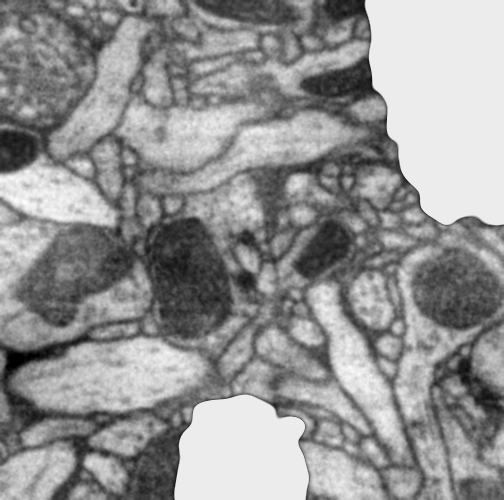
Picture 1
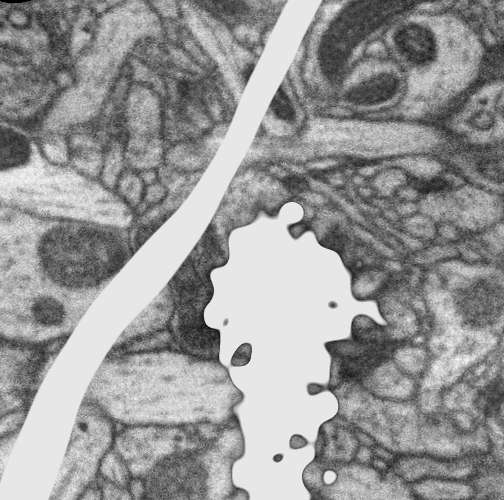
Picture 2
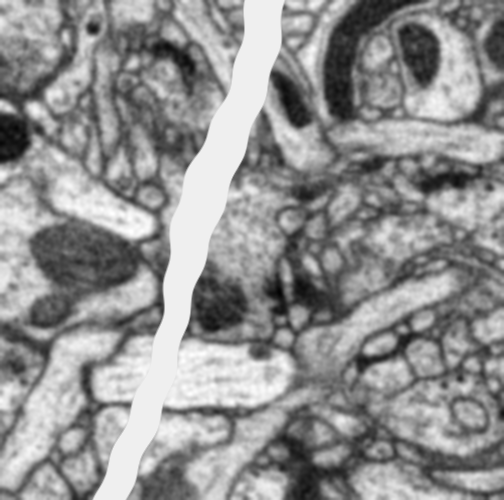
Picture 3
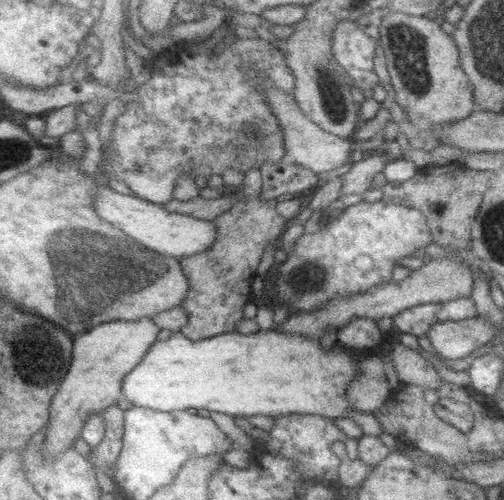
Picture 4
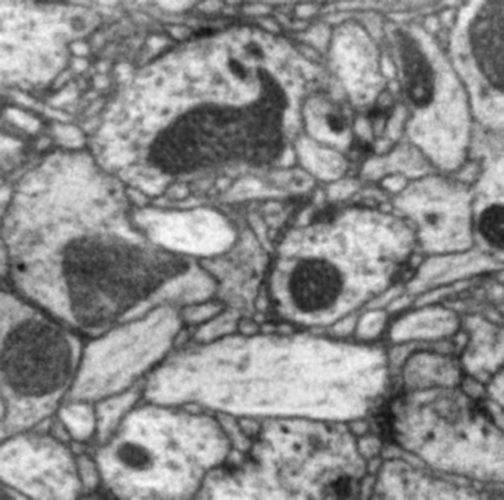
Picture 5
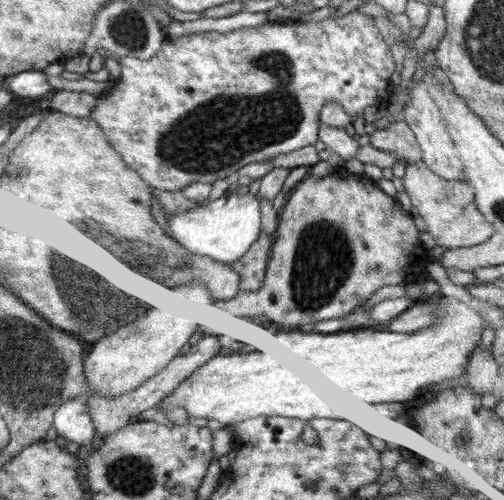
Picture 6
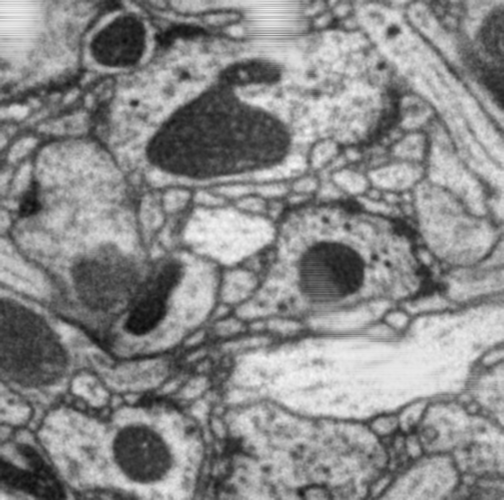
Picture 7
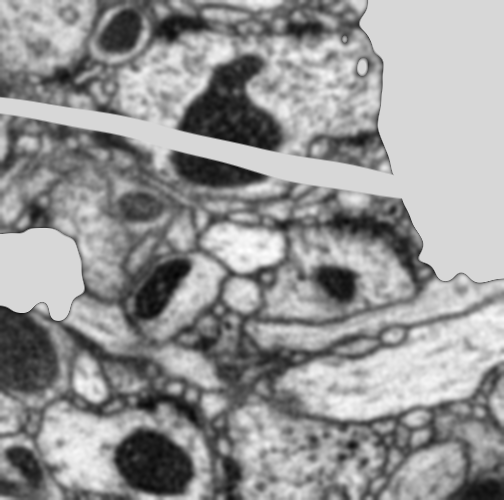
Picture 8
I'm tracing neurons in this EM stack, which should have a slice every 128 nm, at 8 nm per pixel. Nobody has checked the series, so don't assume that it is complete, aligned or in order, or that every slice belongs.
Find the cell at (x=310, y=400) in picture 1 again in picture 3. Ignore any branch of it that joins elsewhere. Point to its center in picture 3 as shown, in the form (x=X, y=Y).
(x=421, y=416)

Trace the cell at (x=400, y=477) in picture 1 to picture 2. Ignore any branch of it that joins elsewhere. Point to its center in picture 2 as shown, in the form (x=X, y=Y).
(x=428, y=490)

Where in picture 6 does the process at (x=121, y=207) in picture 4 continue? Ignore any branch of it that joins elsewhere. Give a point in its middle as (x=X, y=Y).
(x=232, y=230)

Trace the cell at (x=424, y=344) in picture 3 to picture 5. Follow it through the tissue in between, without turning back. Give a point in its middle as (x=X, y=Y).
(x=422, y=368)

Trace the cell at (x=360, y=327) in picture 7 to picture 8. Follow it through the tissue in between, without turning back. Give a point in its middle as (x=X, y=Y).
(x=450, y=292)

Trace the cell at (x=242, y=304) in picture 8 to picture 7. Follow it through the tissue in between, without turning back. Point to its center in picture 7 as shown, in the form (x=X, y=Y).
(x=240, y=284)

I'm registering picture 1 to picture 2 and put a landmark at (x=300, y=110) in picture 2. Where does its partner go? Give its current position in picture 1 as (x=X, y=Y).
(x=292, y=101)

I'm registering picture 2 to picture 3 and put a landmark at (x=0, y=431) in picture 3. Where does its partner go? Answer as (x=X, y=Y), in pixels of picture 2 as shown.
(x=7, y=419)

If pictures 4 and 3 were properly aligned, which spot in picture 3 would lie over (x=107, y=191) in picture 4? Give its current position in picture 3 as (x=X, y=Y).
(x=86, y=183)

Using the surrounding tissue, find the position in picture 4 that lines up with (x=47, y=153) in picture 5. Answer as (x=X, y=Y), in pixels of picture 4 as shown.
(x=40, y=148)

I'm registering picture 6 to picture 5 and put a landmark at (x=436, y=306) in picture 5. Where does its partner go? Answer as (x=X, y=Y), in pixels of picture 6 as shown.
(x=453, y=297)

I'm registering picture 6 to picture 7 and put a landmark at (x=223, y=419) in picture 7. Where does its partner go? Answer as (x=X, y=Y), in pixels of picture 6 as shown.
(x=223, y=426)

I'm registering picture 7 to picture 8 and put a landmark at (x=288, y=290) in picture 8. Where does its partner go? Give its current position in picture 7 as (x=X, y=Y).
(x=295, y=272)

